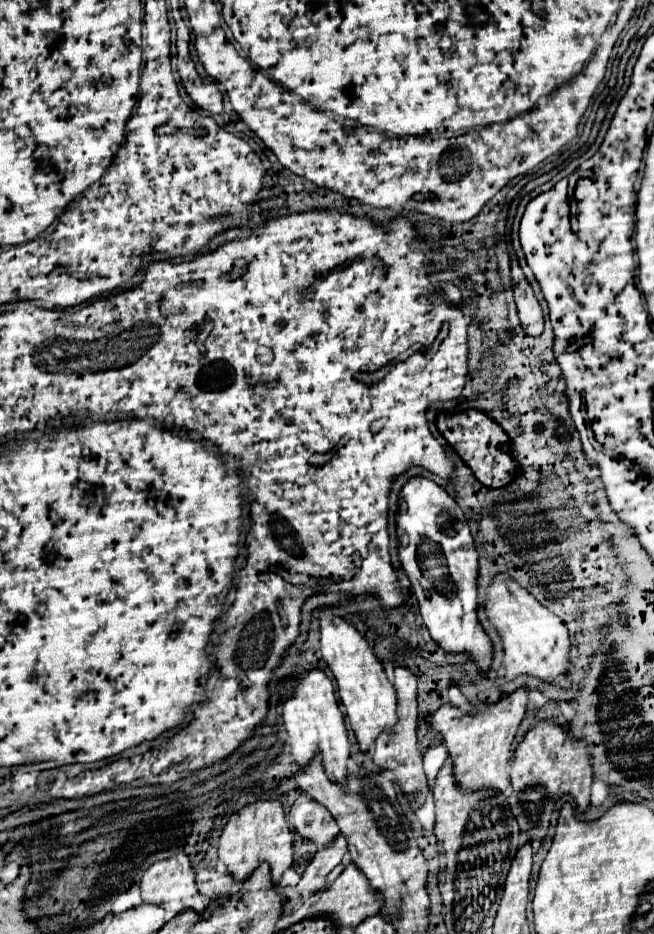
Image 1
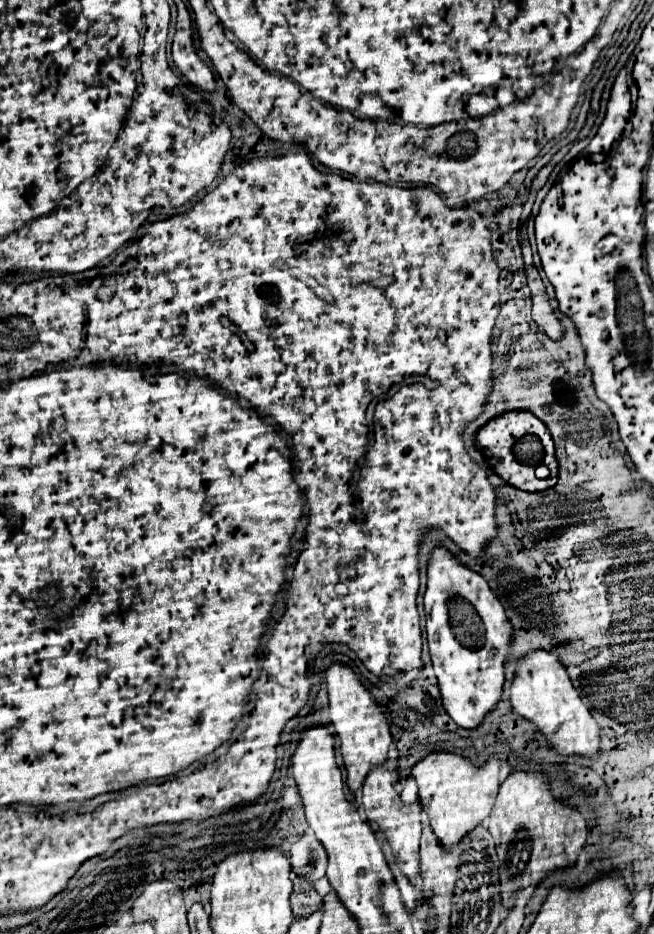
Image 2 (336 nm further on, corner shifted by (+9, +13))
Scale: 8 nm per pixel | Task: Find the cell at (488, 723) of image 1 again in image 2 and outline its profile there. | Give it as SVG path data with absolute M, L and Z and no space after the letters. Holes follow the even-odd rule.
M435 752L417 762L411 774L419 786L419 802L429 816L431 830L437 836L439 844L445 848L453 848L455 844L459 844L475 826L479 826L489 816L499 790L497 756L489 758L485 766L477 768L463 756Z

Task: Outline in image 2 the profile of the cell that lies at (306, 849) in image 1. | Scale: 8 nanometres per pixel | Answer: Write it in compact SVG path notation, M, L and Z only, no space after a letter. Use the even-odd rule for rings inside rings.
M295 876L293 878L293 896L291 896L291 902L293 902L291 904L293 916L299 918L299 916L309 916L315 910L319 910L323 898L313 890L311 884L307 884L307 878Z

